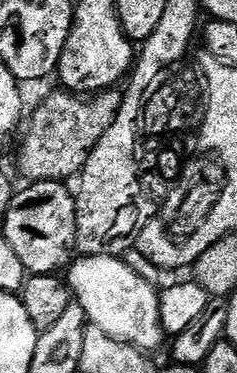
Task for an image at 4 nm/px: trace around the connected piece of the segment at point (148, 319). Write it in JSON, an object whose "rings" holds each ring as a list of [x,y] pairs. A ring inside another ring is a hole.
{"rings":[[[85,255],[67,268],[66,282],[72,288],[75,302],[82,305],[91,326],[102,329],[102,333],[120,343],[153,353],[166,340],[164,322],[160,320],[160,291],[152,288],[124,261],[115,255]]]}

